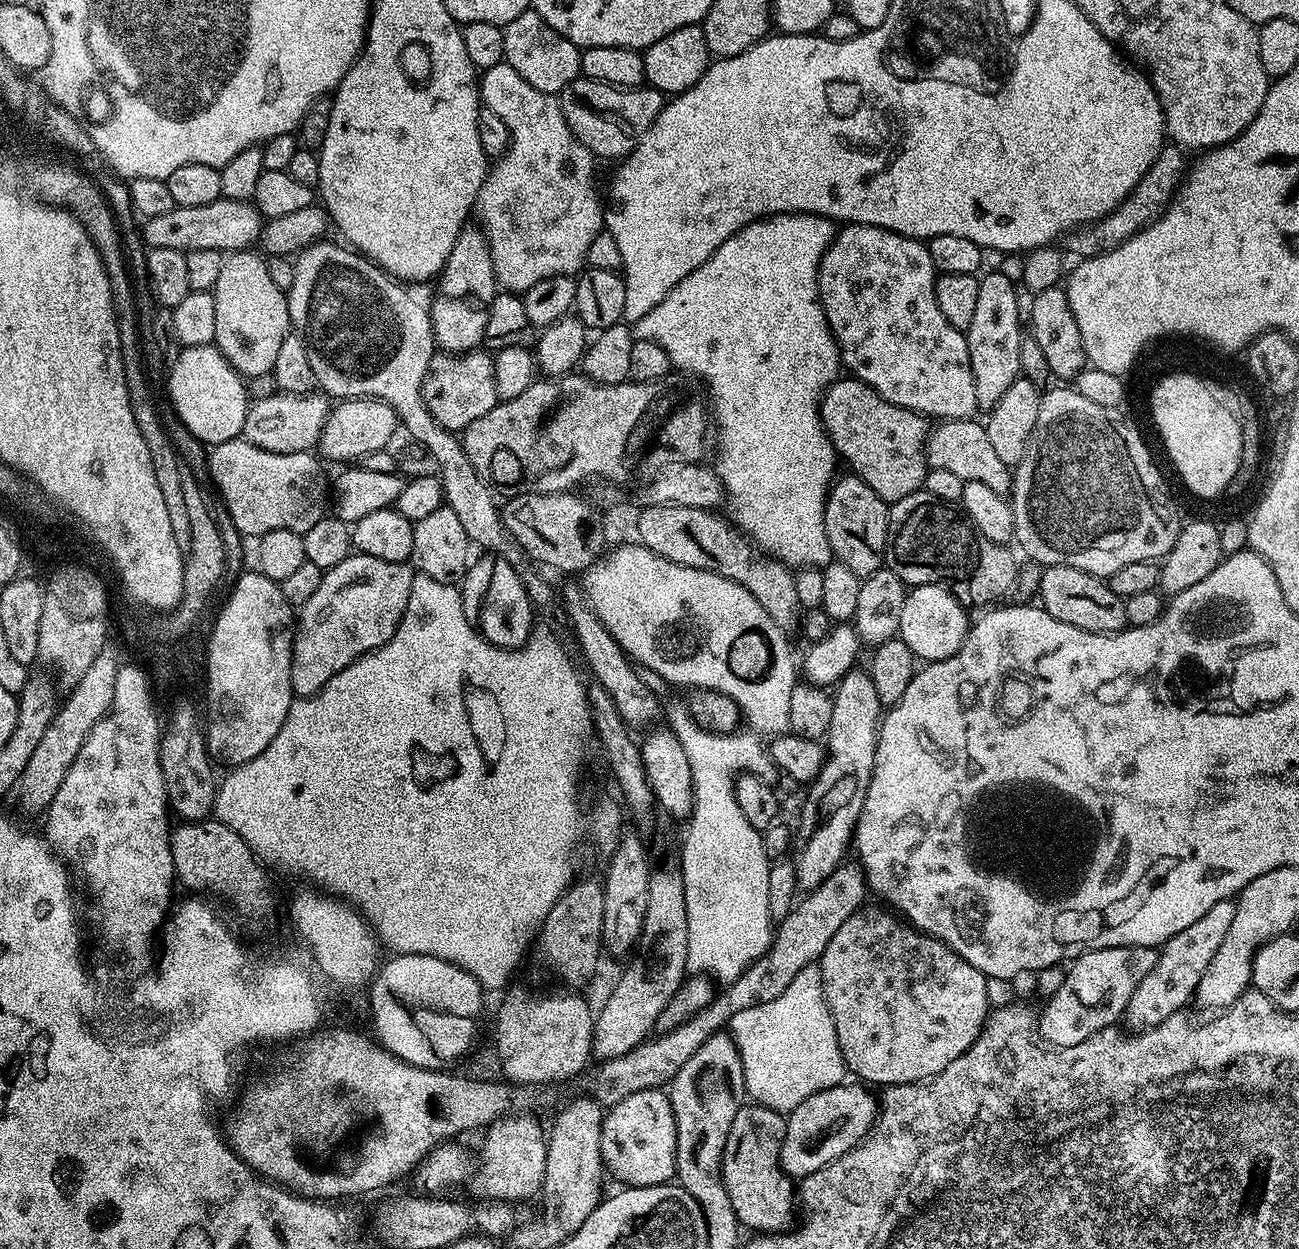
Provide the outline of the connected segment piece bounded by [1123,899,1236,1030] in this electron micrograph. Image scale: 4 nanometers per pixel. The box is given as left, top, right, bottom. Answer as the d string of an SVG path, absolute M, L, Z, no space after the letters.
M1235 899L1214 902L1210 910L1198 922L1186 926L1182 934L1174 934L1168 943L1163 945L1162 951L1157 955L1154 962L1154 970L1138 982L1138 990L1134 990L1134 998L1130 998L1127 1010L1124 1011L1123 1019L1128 1020L1129 1029L1143 1030L1153 1028L1166 1018L1170 1018L1175 1012L1187 1009L1190 1001L1196 995L1198 982L1202 982L1202 974L1206 974L1206 966L1210 966L1214 954L1218 954L1218 946L1222 946L1222 938L1230 930L1236 909Z

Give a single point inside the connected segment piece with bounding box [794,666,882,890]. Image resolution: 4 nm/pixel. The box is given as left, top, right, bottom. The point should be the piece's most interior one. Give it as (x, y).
(835, 799)

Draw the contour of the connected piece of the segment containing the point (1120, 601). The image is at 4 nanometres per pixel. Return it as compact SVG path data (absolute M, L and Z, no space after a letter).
M1061 564L1047 565L1040 573L1038 596L1045 612L1050 613L1058 622L1078 626L1078 630L1120 632L1129 627L1124 605L1125 597L1114 594L1111 583L1077 568Z

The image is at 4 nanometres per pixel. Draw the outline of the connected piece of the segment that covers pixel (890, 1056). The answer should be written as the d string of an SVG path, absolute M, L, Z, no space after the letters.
M879 907L861 908L846 918L830 938L830 946L818 961L824 997L834 1018L845 1069L851 1075L853 1072L857 1081L868 1086L918 1084L946 1070L980 1037L990 1011L986 998L988 977L941 940L913 928L895 911Z

